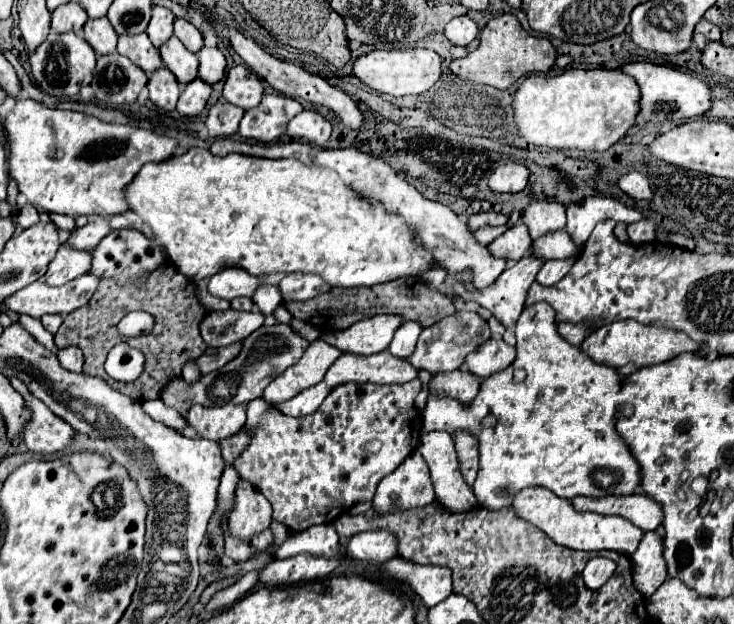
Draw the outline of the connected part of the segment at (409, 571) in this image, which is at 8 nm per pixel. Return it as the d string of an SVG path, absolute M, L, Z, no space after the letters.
M396 556L378 566L390 578L408 584L424 602L424 606L436 606L452 592L452 574L444 566L418 566Z

